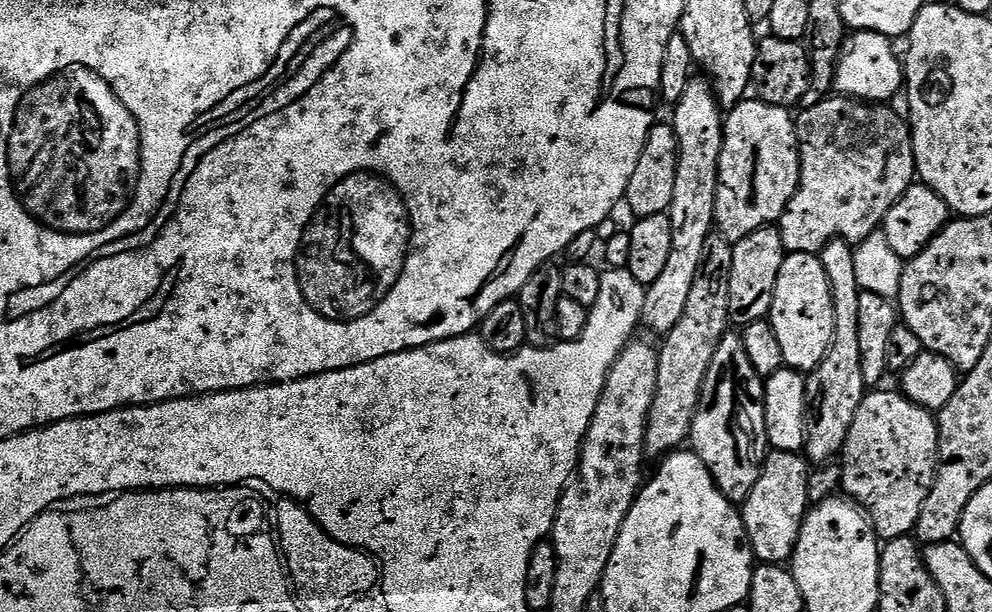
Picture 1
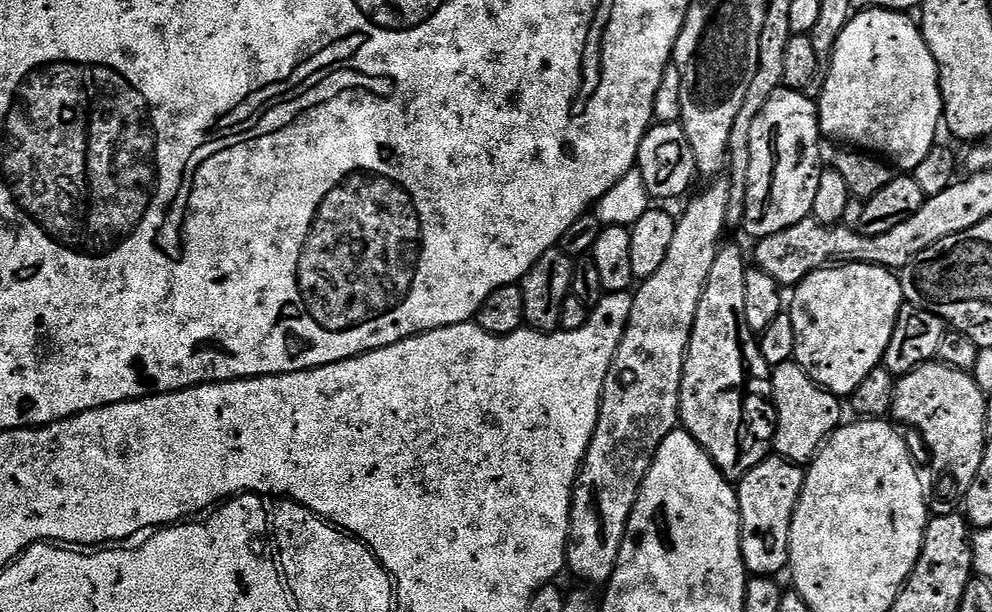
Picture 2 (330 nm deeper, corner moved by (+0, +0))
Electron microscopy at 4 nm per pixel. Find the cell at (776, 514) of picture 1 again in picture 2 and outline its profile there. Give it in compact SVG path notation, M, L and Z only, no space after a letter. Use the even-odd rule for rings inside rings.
M769 454L762 463L754 466L738 482L736 500L740 504L740 549L745 569L752 576L779 577L779 572L789 567L788 551L790 550L790 526L794 518L796 503L800 501L800 491L804 485L805 469L793 464L782 456Z

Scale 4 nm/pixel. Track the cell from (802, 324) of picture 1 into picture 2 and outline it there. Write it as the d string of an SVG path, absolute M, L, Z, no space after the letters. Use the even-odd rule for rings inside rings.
M842 264L839 266L829 266L820 268L816 272L809 274L802 283L795 285L792 300L796 305L791 305L790 315L794 322L794 342L796 343L795 363L802 366L802 370L806 370L806 374L815 384L825 388L827 392L833 392L835 396L841 398L851 397L852 392L862 385L866 376L875 368L881 367L884 355L886 354L886 346L890 346L890 334L894 334L894 322L898 322L898 314L900 307L906 303L904 299L904 291L900 285L900 277L895 271L887 268L879 268L876 264Z

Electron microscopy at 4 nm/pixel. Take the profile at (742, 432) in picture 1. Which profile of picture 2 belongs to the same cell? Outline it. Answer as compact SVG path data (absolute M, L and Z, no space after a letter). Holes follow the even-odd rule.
M725 243L710 266L698 314L694 318L688 350L684 354L684 373L680 387L680 419L683 431L689 432L706 450L716 469L730 482L739 482L754 466L773 451L776 426L772 406L772 368L762 358L757 337L746 326L746 263L736 244Z

